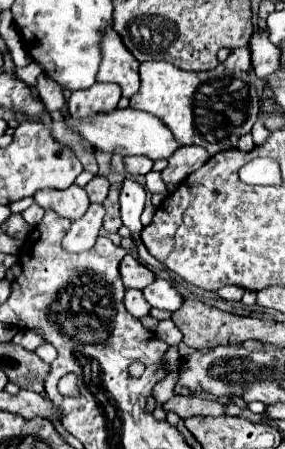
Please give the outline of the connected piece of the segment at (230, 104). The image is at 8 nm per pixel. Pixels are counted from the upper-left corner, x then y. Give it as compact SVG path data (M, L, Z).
M146 61L140 63L140 79L142 79L140 91L130 99L130 107L156 115L182 145L200 145L210 155L234 149L238 145L238 139L250 133L254 121L258 119L260 99L254 81L246 71L228 71L220 63L216 69L208 73L186 73L168 61Z

